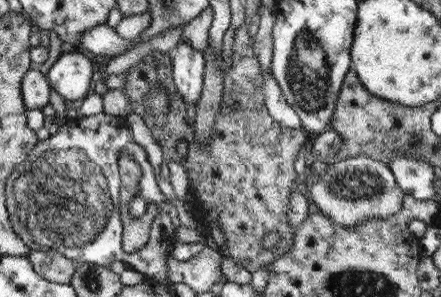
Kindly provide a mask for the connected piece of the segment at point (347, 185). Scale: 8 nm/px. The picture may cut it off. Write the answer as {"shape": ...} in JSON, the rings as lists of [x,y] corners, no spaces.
{"shape":[[[365,154],[327,164],[325,174],[306,181],[305,190],[311,210],[321,212],[333,218],[335,224],[349,228],[368,220],[390,218],[401,209],[405,196],[390,166]]]}

